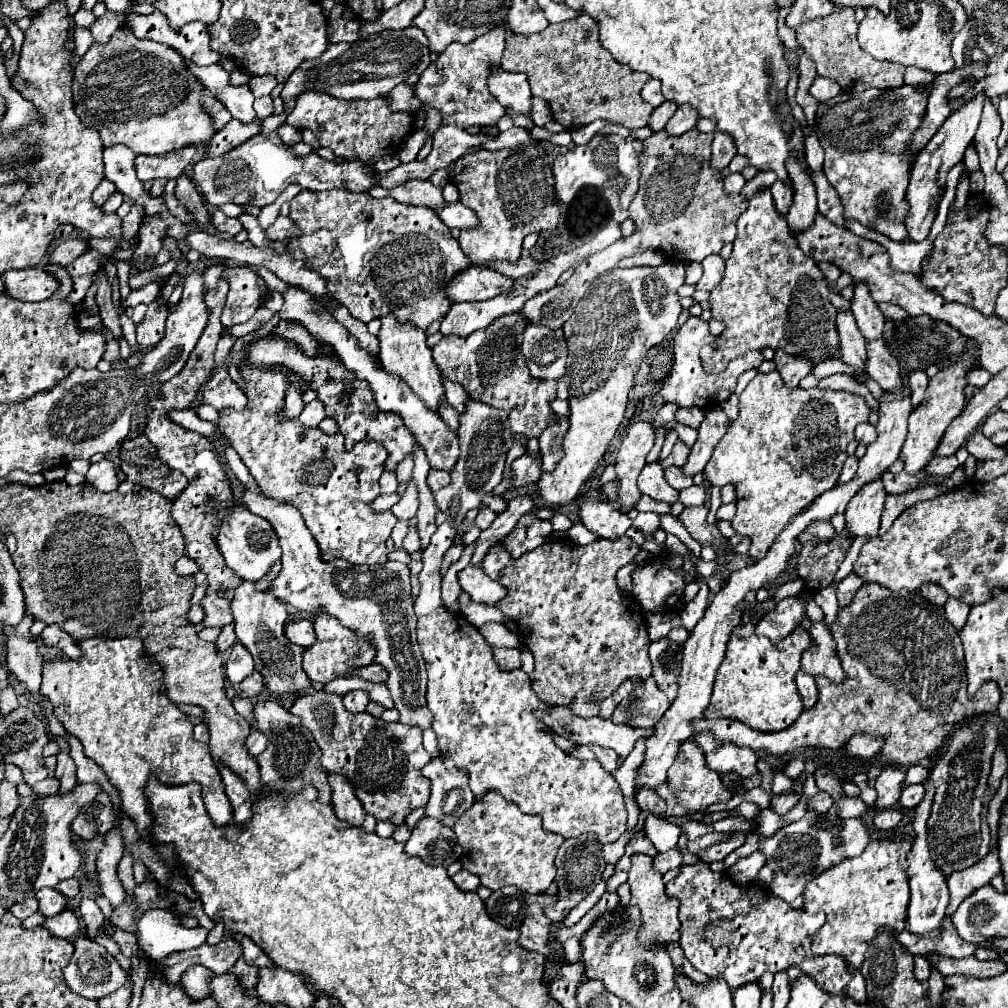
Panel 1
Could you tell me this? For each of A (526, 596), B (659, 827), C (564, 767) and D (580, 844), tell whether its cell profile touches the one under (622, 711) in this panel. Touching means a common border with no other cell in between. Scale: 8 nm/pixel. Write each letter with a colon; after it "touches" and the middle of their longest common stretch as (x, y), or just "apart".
A: touches (643, 679)
B: apart
C: apart
D: apart

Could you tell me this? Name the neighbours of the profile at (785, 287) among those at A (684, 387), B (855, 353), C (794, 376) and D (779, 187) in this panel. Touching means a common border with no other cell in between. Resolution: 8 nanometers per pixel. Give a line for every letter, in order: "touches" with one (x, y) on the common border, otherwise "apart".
A: touches (728, 363)
B: touches (836, 328)
C: touches (797, 355)
D: touches (774, 203)

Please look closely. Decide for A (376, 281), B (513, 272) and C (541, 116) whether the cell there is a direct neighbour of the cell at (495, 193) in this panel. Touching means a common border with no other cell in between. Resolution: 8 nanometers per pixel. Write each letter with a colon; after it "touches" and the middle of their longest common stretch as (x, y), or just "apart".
A: touches (463, 252)
B: touches (506, 260)
C: apart

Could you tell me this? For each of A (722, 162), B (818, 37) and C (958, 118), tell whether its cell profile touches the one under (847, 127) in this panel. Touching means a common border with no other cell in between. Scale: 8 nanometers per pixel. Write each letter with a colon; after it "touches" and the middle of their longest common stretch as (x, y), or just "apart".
A: apart
B: touches (883, 88)
C: touches (906, 202)

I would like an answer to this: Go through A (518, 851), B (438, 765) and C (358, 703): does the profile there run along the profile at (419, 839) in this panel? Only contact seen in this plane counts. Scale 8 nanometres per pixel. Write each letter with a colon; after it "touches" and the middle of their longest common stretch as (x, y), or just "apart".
A: touches (458, 842)
B: touches (438, 820)
C: apart

